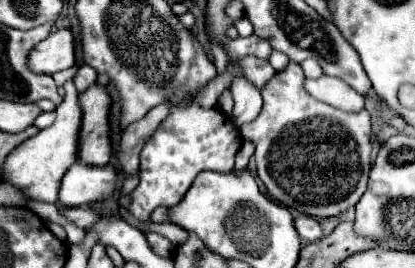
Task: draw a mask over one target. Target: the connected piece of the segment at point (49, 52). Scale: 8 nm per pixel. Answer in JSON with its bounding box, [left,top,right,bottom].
[29,28,75,74]

